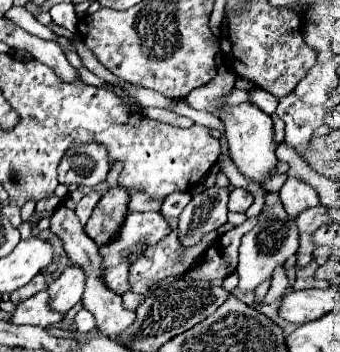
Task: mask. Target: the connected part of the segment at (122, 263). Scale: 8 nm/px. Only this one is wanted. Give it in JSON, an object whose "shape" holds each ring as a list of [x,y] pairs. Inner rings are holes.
{"shape":[[[129,213],[123,221],[123,225],[119,227],[119,231],[113,235],[113,239],[105,245],[99,247],[101,259],[103,259],[103,269],[101,269],[101,277],[107,289],[111,289],[117,295],[125,295],[129,291],[129,281],[127,281],[127,271],[131,265],[131,259],[135,259],[141,253],[141,247],[145,245],[157,245],[159,239],[165,239],[171,233],[171,225],[167,223],[167,219],[157,213]]]}

